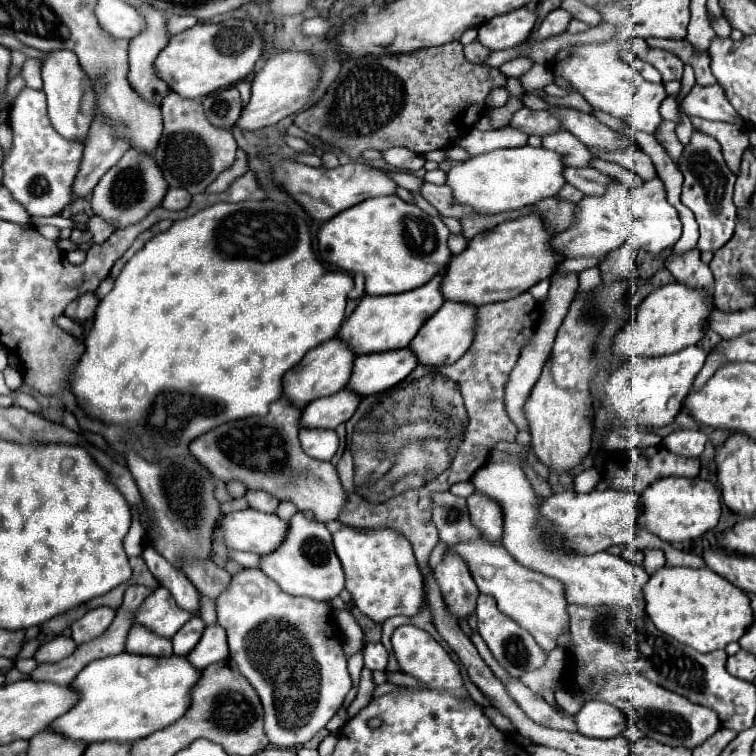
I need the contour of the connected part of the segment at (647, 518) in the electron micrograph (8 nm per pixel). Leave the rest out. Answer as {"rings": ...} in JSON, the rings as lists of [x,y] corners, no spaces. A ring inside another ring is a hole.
{"rings":[[[658,479],[640,493],[638,525],[662,541],[682,543],[696,539],[716,527],[720,517],[720,495],[710,481],[694,479]]]}

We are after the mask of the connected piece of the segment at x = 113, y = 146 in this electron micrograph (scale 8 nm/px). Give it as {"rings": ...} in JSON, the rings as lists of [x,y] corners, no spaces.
{"rings":[[[92,123],[90,135],[86,139],[84,157],[78,169],[78,175],[72,185],[74,197],[82,199],[92,193],[98,179],[124,155],[126,143],[118,143],[118,139],[112,137],[110,123]]]}

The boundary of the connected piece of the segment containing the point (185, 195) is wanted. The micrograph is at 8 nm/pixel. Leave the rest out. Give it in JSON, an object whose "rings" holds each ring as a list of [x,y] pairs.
{"rings":[[[168,187],[166,195],[162,199],[162,207],[170,209],[170,211],[178,211],[178,209],[188,207],[190,199],[192,199],[192,195],[186,189],[182,189],[182,187]]]}

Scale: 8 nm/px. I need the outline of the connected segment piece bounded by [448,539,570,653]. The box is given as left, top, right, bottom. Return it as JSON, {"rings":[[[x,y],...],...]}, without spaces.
{"rings":[[[484,539],[472,541],[472,543],[458,543],[454,547],[448,547],[462,555],[470,567],[470,573],[480,589],[480,593],[492,595],[498,603],[498,609],[512,617],[516,617],[516,623],[532,633],[536,643],[550,653],[554,647],[558,647],[558,639],[562,633],[570,627],[570,615],[568,615],[568,601],[566,601],[566,589],[564,583],[558,583],[552,577],[546,577],[538,571],[532,571],[524,565],[520,565],[504,547],[496,547]]]}

